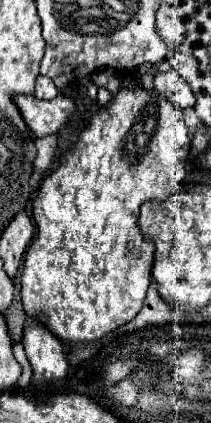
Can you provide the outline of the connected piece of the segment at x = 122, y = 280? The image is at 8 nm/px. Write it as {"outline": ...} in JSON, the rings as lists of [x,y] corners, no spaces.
{"outline":[[[141,84],[135,88],[119,88],[117,94],[113,94],[111,102],[107,106],[99,106],[95,114],[89,116],[89,122],[81,128],[77,142],[59,158],[59,166],[43,180],[37,198],[33,200],[33,220],[37,226],[37,234],[29,248],[25,250],[25,264],[23,264],[23,274],[21,274],[21,296],[23,296],[23,308],[27,316],[31,318],[41,318],[45,320],[43,324],[55,332],[63,342],[69,344],[83,344],[83,342],[93,342],[113,330],[117,330],[121,324],[129,322],[135,318],[135,314],[141,310],[147,286],[151,282],[151,266],[153,266],[153,242],[143,240],[141,230],[137,226],[139,218],[139,206],[145,200],[165,200],[173,190],[175,184],[187,174],[185,172],[185,158],[189,154],[189,132],[185,126],[185,120],[181,116],[181,110],[169,104],[165,96],[161,96],[157,90],[145,90]]]}

